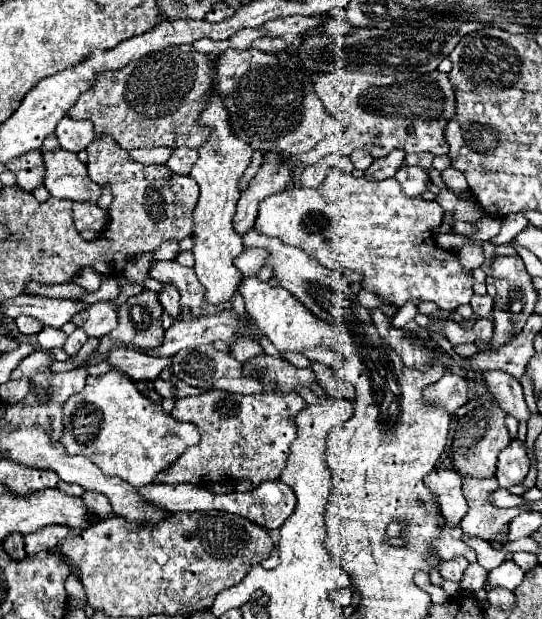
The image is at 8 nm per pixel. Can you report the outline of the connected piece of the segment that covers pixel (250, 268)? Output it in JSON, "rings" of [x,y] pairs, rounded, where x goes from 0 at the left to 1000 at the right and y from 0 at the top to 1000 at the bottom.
{"rings":[[[450,402],[435,418],[432,428],[450,441],[450,444],[472,444],[491,425],[491,402]]]}

